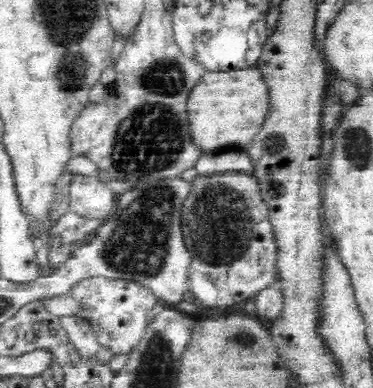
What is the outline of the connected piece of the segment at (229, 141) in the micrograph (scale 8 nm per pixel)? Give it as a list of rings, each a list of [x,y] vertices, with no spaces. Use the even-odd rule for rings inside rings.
[[[258,68],[228,70],[228,73],[224,73],[224,71],[220,73],[205,72],[186,97],[185,114],[189,122],[190,141],[201,153],[244,150],[260,132],[266,107],[268,107],[268,88],[266,88]]]

